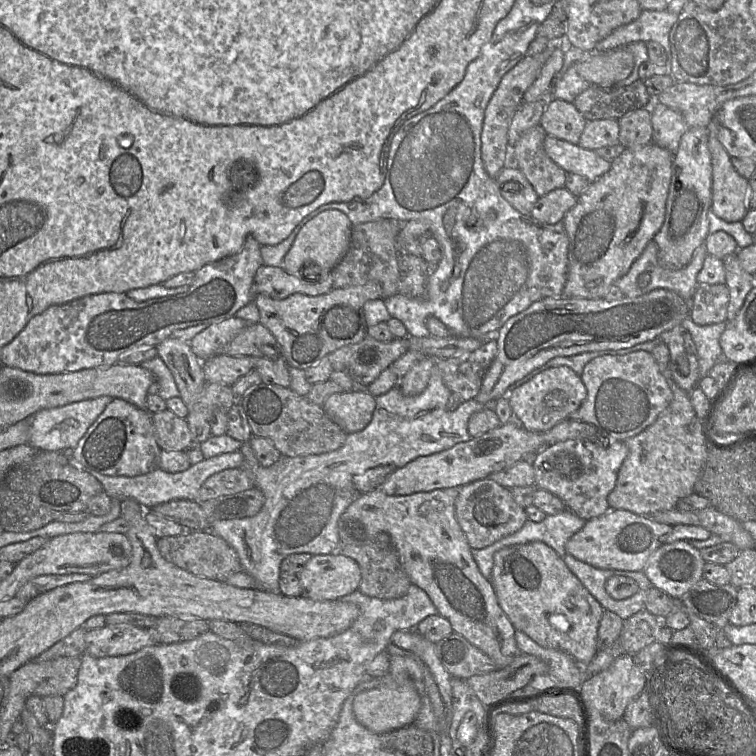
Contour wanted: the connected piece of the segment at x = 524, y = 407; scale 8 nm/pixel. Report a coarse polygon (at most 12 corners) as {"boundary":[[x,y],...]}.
{"boundary":[[569,367],[507,393],[514,420],[544,433],[587,397]]}

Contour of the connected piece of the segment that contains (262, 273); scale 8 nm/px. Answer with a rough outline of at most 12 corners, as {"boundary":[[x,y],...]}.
{"boundary":[[282,267],[257,270],[253,299],[265,294],[275,300],[300,293],[330,292],[333,275],[312,280],[318,272],[288,274]]}

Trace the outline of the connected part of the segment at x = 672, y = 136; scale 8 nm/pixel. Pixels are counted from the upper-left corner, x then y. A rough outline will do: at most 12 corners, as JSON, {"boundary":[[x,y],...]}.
{"boundary":[[653,100],[653,143],[673,155],[689,129],[683,116]]}

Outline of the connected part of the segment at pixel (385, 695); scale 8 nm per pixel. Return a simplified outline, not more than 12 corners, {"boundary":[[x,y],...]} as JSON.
{"boundary":[[414,684],[357,695],[356,720],[384,735],[414,723],[422,697]]}

